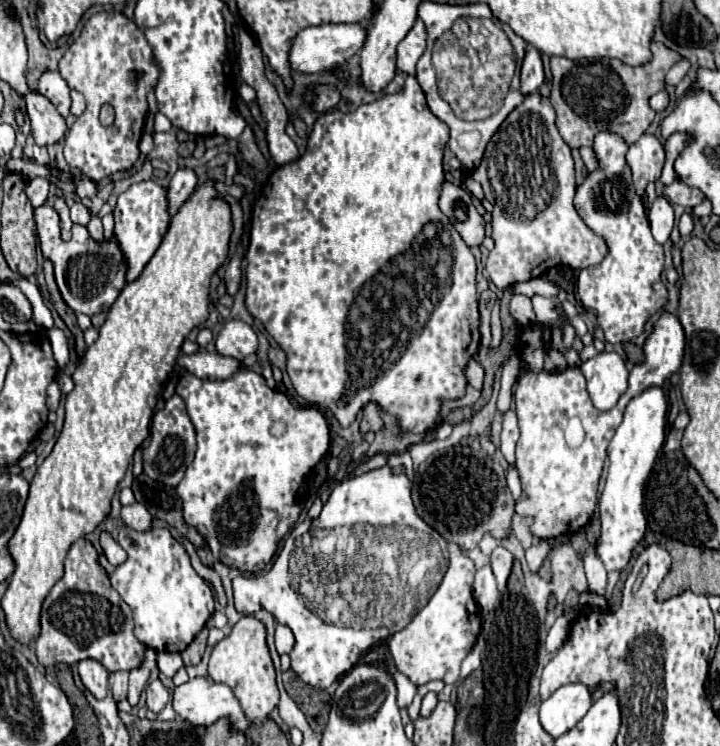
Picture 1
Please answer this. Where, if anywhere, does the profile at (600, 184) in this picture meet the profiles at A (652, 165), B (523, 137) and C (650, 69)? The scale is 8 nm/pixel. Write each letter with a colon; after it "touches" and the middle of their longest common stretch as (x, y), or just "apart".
A: touches (632, 175)
B: touches (589, 229)
C: touches (613, 133)

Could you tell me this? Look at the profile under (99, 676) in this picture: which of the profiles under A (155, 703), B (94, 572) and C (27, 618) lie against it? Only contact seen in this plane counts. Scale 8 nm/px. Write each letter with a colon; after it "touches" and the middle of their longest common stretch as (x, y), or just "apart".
A: apart
B: touches (95, 661)
C: apart

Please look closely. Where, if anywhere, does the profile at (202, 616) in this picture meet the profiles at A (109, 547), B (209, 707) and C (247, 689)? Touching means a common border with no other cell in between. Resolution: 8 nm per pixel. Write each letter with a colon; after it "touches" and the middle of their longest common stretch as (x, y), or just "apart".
A: touches (124, 550)
B: apart
C: apart

